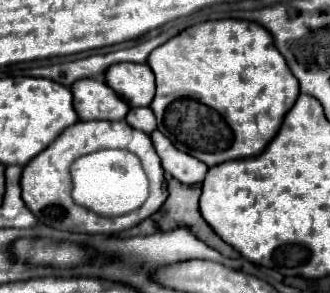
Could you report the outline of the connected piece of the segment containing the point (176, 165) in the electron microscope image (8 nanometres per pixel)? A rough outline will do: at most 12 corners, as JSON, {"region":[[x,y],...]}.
{"region":[[151,133],[161,165],[181,183],[201,183],[207,165]]}

